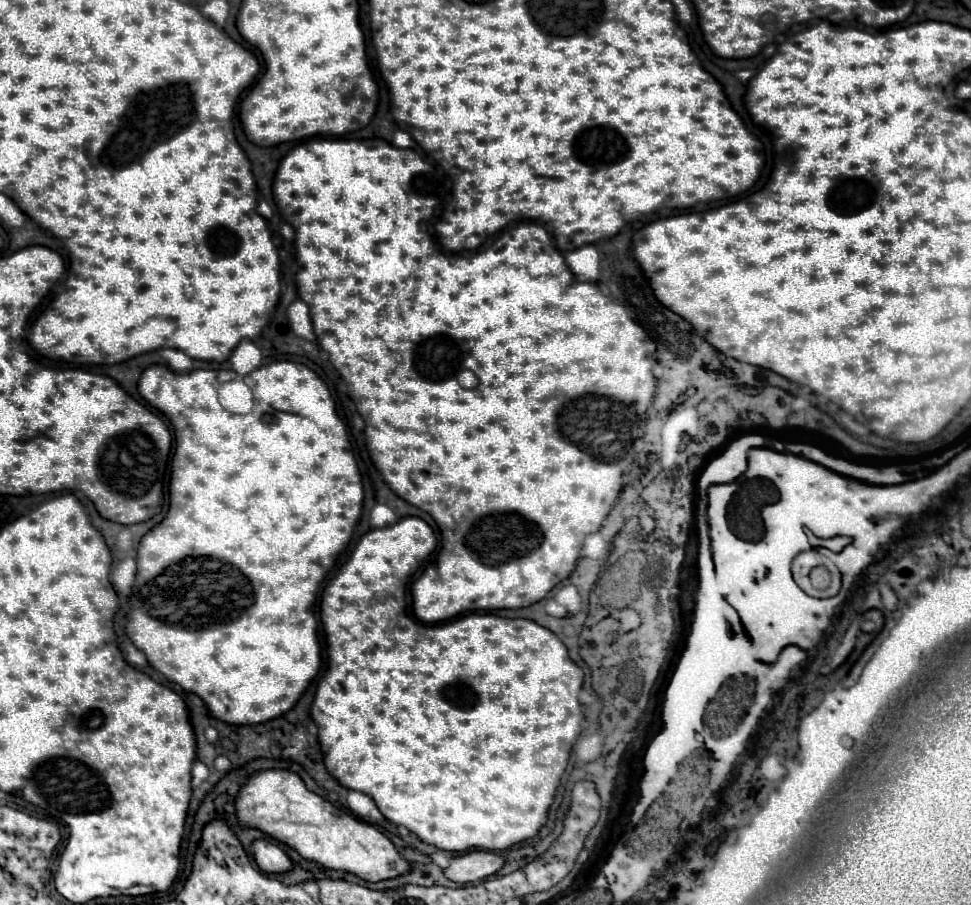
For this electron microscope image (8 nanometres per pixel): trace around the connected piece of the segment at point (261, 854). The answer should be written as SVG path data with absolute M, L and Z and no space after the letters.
M255 840L253 854L255 854L255 846L257 846L257 866L263 872L281 874L291 868L291 860L287 858L287 854L279 846L271 844L269 840Z

